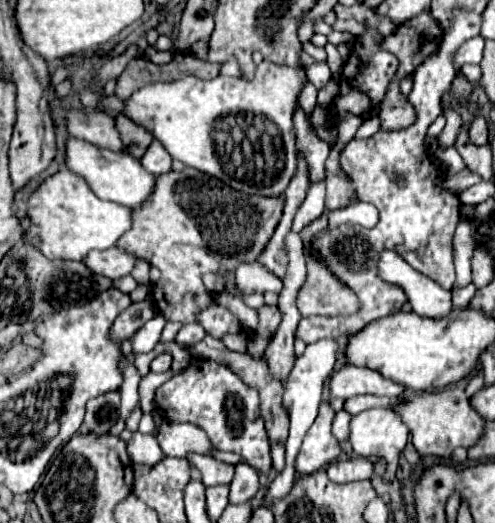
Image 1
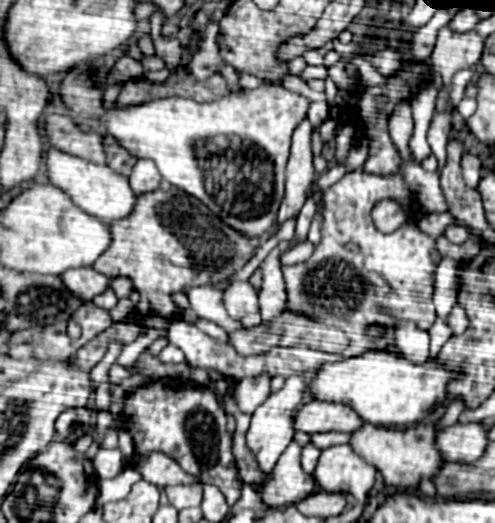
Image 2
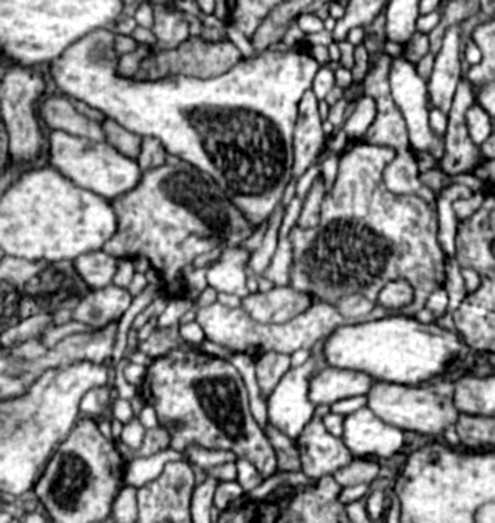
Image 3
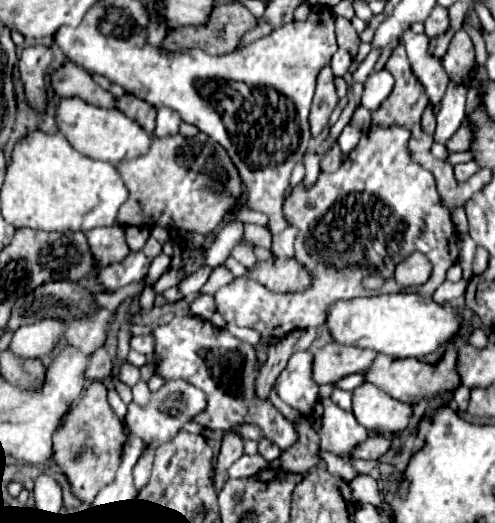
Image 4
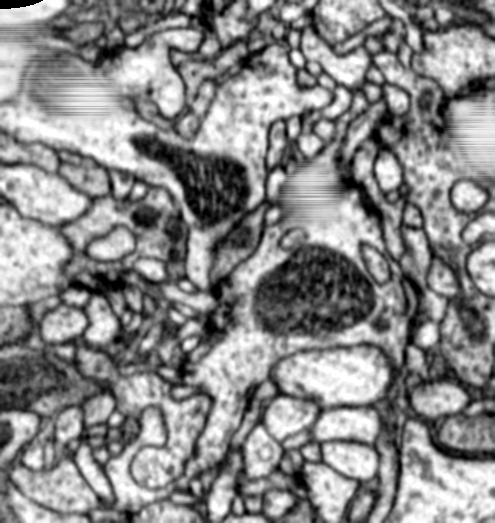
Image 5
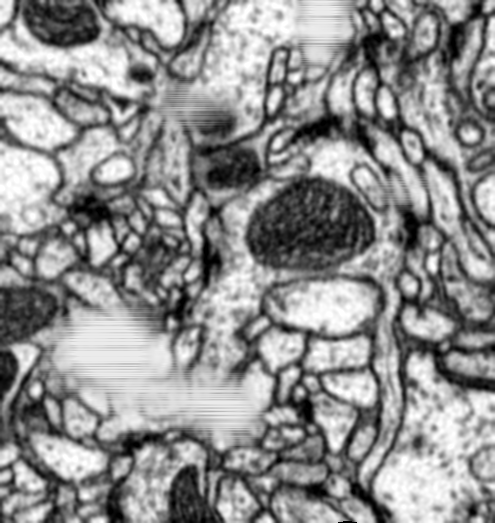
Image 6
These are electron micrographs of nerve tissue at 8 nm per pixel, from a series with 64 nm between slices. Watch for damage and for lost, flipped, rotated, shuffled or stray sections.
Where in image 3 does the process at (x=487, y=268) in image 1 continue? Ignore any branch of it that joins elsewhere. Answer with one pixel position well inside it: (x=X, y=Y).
(x=473, y=278)

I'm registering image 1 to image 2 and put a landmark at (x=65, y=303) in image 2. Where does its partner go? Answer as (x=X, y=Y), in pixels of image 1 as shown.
(x=83, y=287)

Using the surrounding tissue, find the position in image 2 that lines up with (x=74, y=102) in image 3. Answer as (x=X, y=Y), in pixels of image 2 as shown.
(x=69, y=118)

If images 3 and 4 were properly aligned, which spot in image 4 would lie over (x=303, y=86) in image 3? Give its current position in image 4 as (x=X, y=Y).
(x=321, y=60)

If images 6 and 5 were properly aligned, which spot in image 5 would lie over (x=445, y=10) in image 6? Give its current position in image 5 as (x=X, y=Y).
(x=443, y=80)

